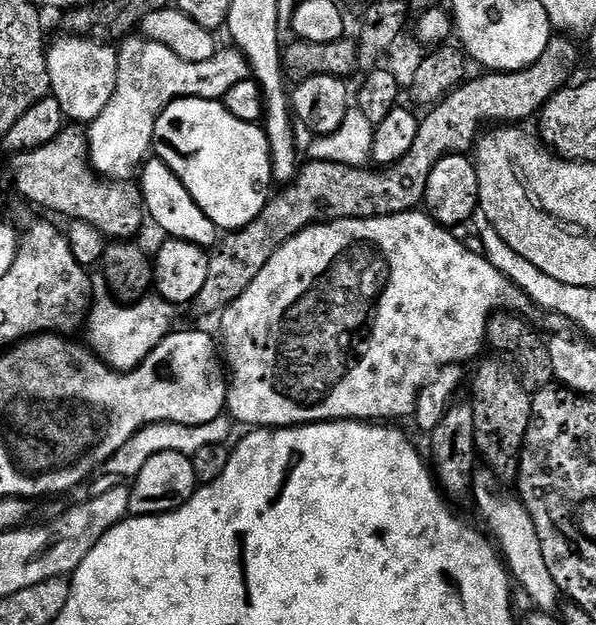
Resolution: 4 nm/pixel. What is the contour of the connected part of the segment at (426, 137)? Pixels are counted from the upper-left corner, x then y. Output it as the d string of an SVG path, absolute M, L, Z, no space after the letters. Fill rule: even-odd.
M552 36L551 42L547 44L541 55L541 59L537 59L537 63L533 63L527 69L517 69L514 73L487 71L482 74L484 77L473 78L474 76L472 76L470 79L463 81L458 88L452 89L445 98L430 110L432 113L427 118L424 116L420 120L417 137L412 147L395 165L361 167L342 165L337 162L308 160L302 166L301 175L297 176L282 190L284 193L276 192L268 200L266 207L261 211L261 215L257 215L257 219L253 219L253 223L247 224L243 229L226 234L220 240L219 246L212 252L209 277L196 297L195 307L205 315L222 312L244 293L249 284L253 283L253 279L257 279L257 275L261 275L261 267L265 267L265 263L269 263L269 259L273 259L275 252L284 243L293 239L293 235L297 235L302 229L307 229L316 224L320 219L326 217L331 219L340 217L388 217L389 215L418 210L426 202L429 175L433 175L433 167L437 167L440 159L447 156L448 153L466 154L468 152L467 148L470 145L472 148L478 142L481 136L479 128L482 125L489 124L490 121L495 121L493 123L527 123L525 121L529 120L531 116L534 118L554 93L568 88L569 82L572 80L570 77L574 75L575 68L579 65L579 49L567 37L570 36Z

